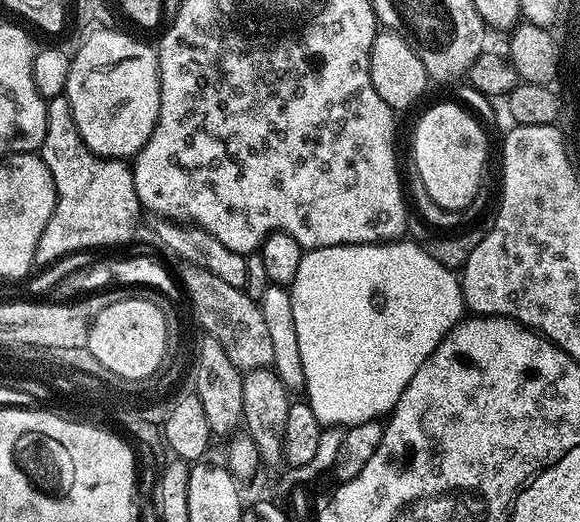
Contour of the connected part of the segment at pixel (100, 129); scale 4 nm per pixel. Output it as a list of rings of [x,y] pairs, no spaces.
[[[118,28],[97,30],[89,35],[89,39],[78,43],[79,49],[72,56],[69,67],[65,96],[81,139],[98,157],[131,159],[141,151],[141,147],[145,147],[149,135],[153,135],[153,127],[159,118],[161,107],[159,58],[152,46],[150,49],[145,42],[119,32]]]

